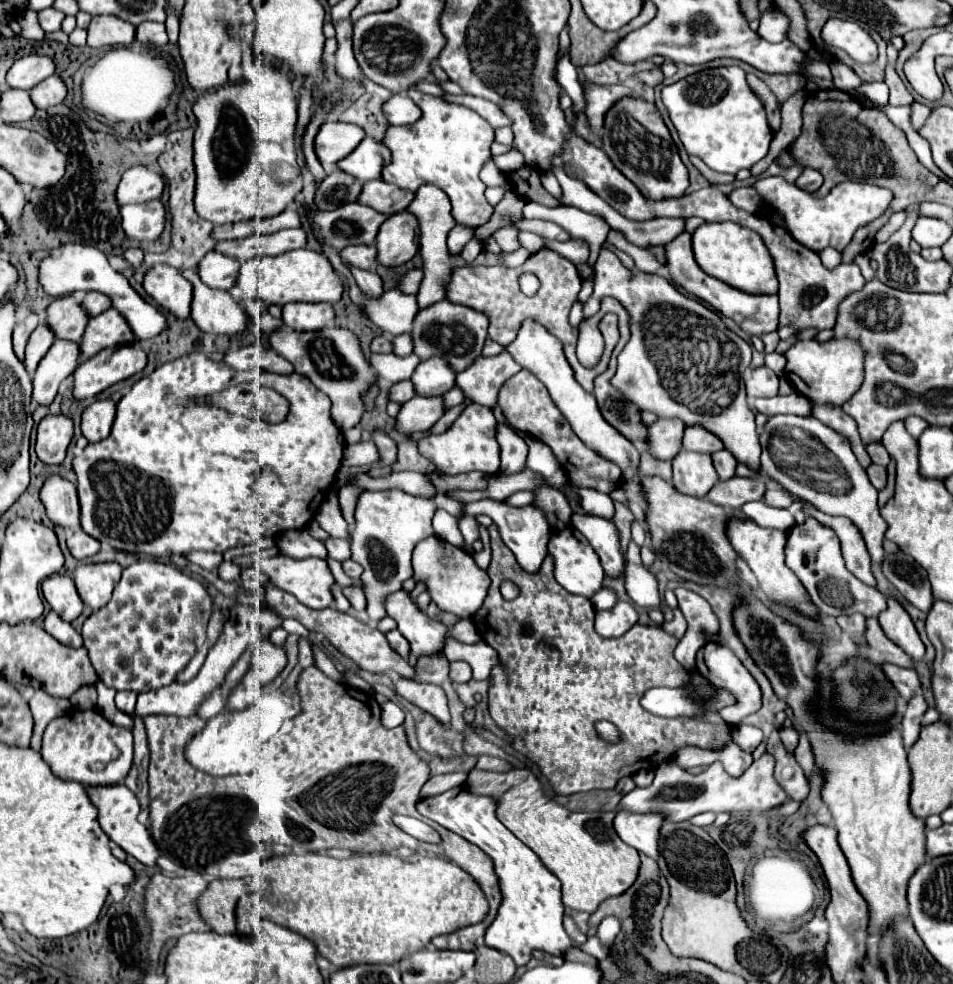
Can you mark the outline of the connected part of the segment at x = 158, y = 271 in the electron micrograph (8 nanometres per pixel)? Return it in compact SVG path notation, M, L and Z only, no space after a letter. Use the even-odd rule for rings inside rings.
M155 264L145 272L143 278L145 292L155 298L155 302L175 314L177 318L189 318L191 310L191 282L181 276L181 272L169 264Z

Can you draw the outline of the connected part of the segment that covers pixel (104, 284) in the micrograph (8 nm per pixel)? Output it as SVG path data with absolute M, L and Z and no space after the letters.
M65 244L57 250L53 250L43 262L41 262L41 268L39 268L39 282L43 286L43 290L55 298L59 296L67 296L67 294L73 294L77 290L99 290L107 296L111 296L113 300L113 308L119 310L125 320L129 322L131 330L135 332L137 338L155 338L159 336L165 328L167 328L167 318L165 314L155 308L153 304L145 302L127 282L125 276L121 276L119 272L115 272L107 260L107 256L93 248L93 246L85 246L85 244Z

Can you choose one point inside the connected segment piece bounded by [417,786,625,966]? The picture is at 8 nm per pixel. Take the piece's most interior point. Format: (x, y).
(530, 917)

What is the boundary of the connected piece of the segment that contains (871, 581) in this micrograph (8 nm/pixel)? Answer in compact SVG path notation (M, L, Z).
M803 504L803 510L811 516L817 516L819 520L823 520L825 524L831 524L831 528L835 528L835 534L841 540L841 548L843 548L843 558L847 568L865 584L869 586L877 586L877 580L871 574L871 556L865 548L863 538L859 536L859 530L843 518L833 518L833 516L823 516L823 512L815 512L815 508L811 508L811 504Z

